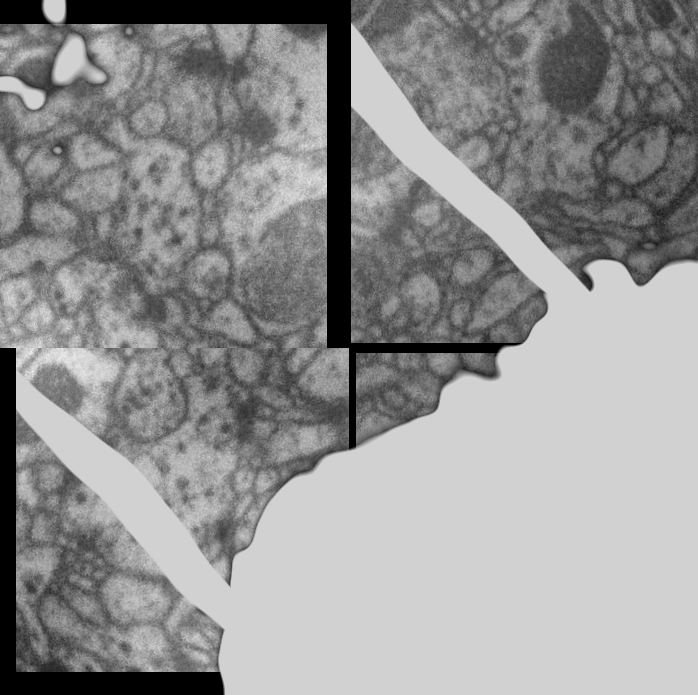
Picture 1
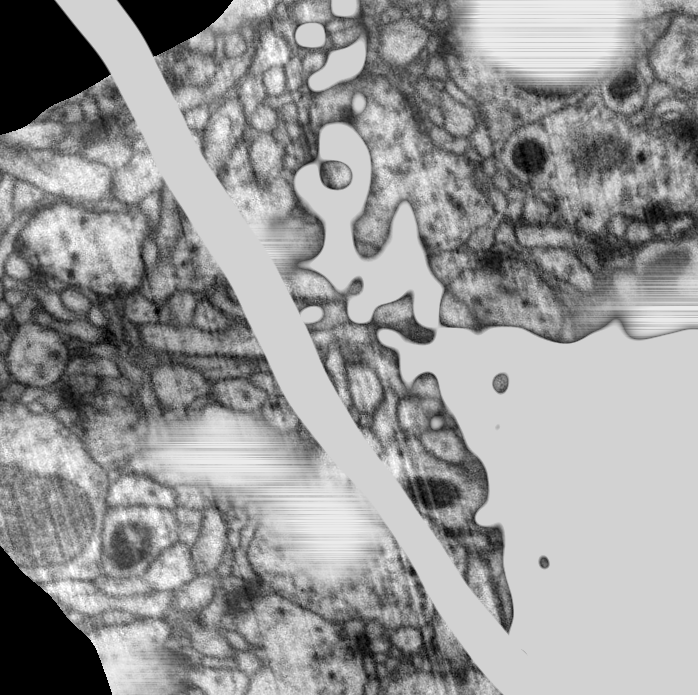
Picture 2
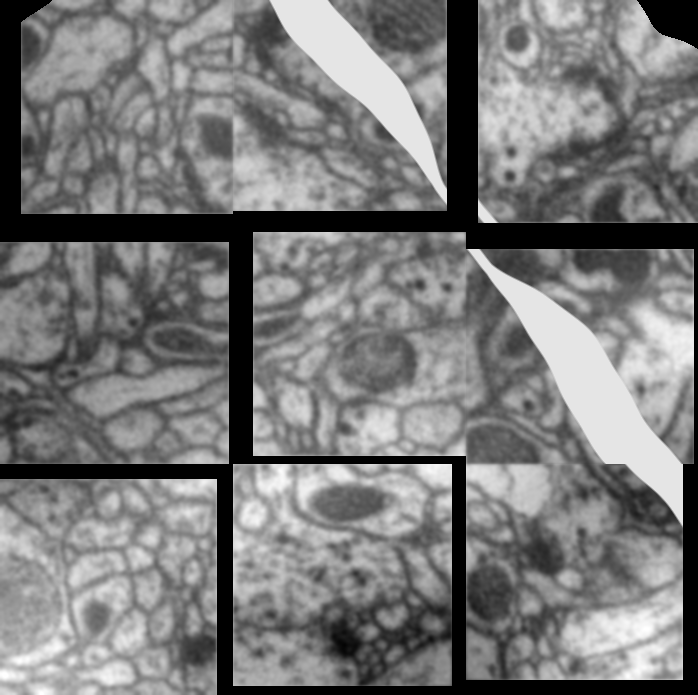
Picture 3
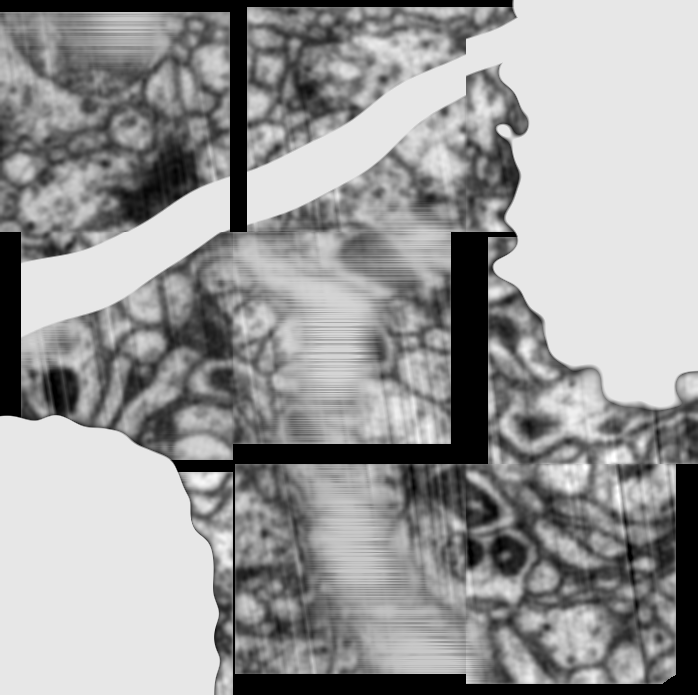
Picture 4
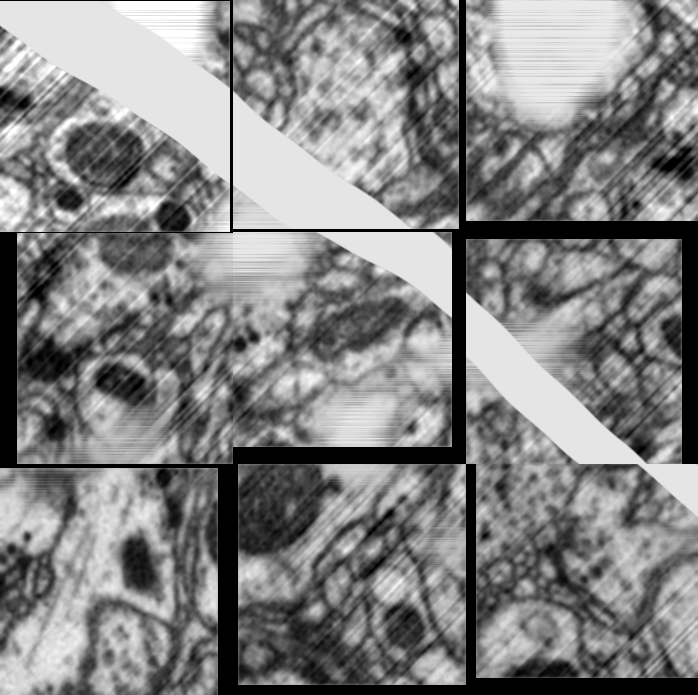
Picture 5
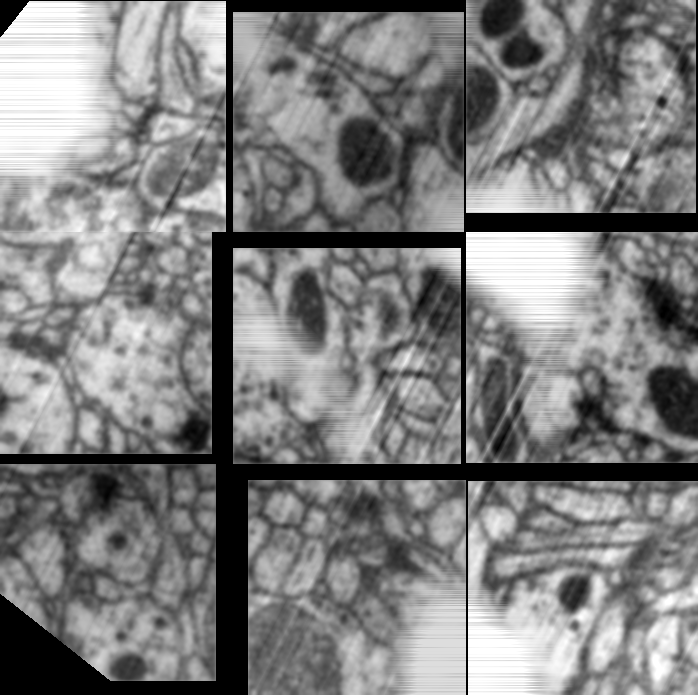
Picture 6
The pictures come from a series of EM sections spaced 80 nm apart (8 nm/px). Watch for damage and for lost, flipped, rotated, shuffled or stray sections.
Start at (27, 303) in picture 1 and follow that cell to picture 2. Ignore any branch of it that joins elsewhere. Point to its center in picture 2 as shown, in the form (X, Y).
(236, 395)

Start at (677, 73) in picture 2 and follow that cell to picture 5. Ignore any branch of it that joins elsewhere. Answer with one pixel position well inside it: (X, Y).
(2, 198)

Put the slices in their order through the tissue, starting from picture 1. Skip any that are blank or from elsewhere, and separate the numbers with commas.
1, 4, 6, 3, 2, 5

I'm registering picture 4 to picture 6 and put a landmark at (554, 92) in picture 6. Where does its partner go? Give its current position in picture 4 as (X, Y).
(436, 562)

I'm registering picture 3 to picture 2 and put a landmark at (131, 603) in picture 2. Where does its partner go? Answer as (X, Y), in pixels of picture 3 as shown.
(105, 674)

